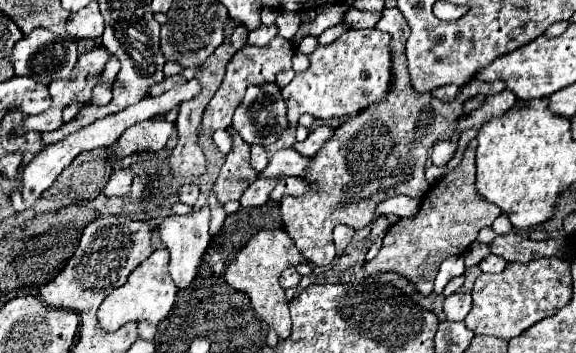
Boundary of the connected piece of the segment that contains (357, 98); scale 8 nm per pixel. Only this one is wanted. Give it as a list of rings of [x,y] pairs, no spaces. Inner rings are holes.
[[[377,29],[347,31],[329,45],[317,45],[309,55],[309,69],[297,73],[289,85],[281,89],[287,103],[289,127],[299,125],[299,117],[309,113],[315,119],[333,119],[343,115],[357,115],[371,103],[381,101],[389,91],[391,53],[389,37]]]

